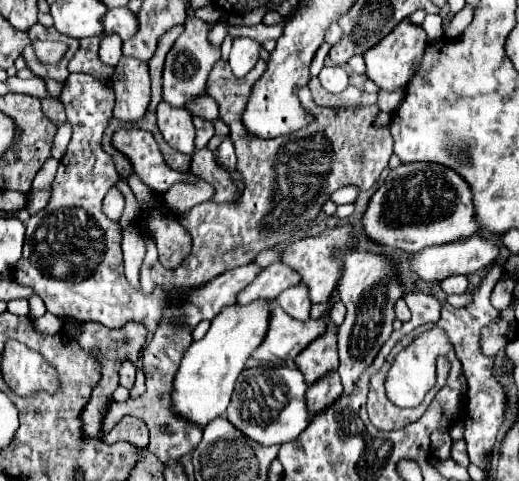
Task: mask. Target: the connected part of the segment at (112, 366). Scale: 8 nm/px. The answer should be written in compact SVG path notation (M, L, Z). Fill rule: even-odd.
M93 321L81 325L81 333L75 337L75 341L81 345L81 349L93 351L93 353L95 353L95 359L97 359L99 365L101 365L101 381L95 385L93 395L91 395L91 401L87 403L87 407L83 409L83 415L81 415L85 433L87 433L89 437L97 437L97 433L99 433L99 427L101 427L101 413L103 413L107 401L111 399L113 391L115 391L117 385L119 385L119 375L117 375L117 371L119 371L121 363L123 363L125 359L129 359L129 361L133 361L133 363L137 361L139 351L141 351L143 345L145 345L145 337L147 337L145 325L137 325L137 323L123 325L121 329L105 329L105 325L93 323Z

